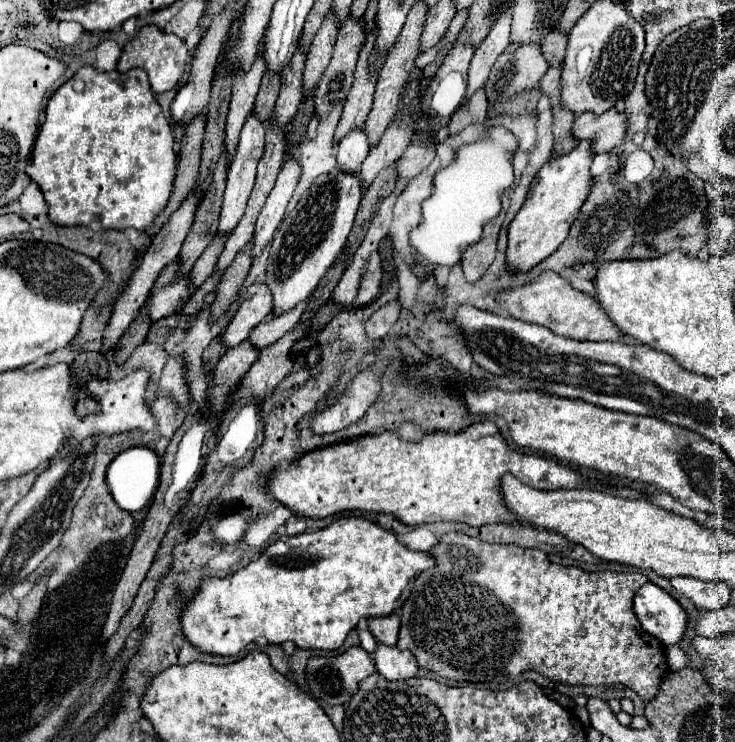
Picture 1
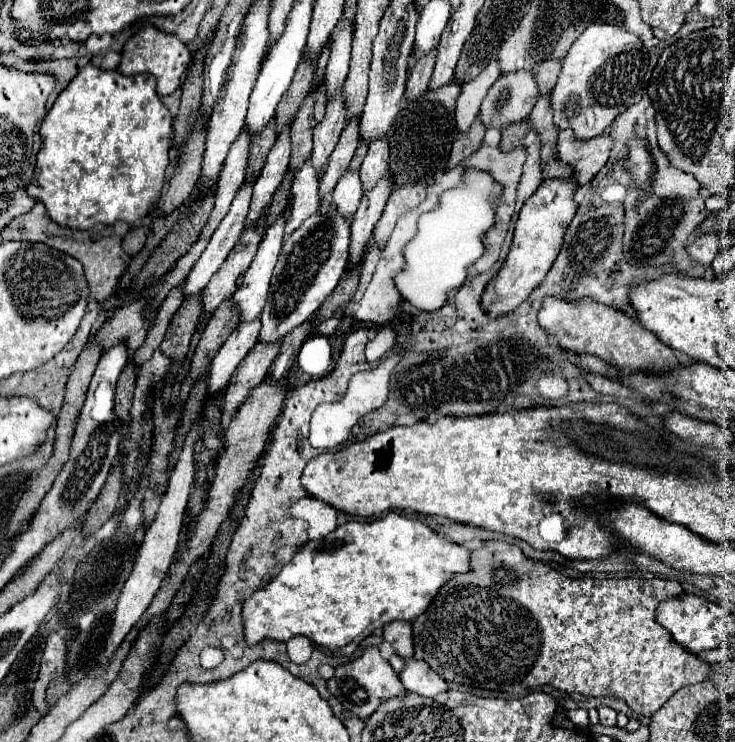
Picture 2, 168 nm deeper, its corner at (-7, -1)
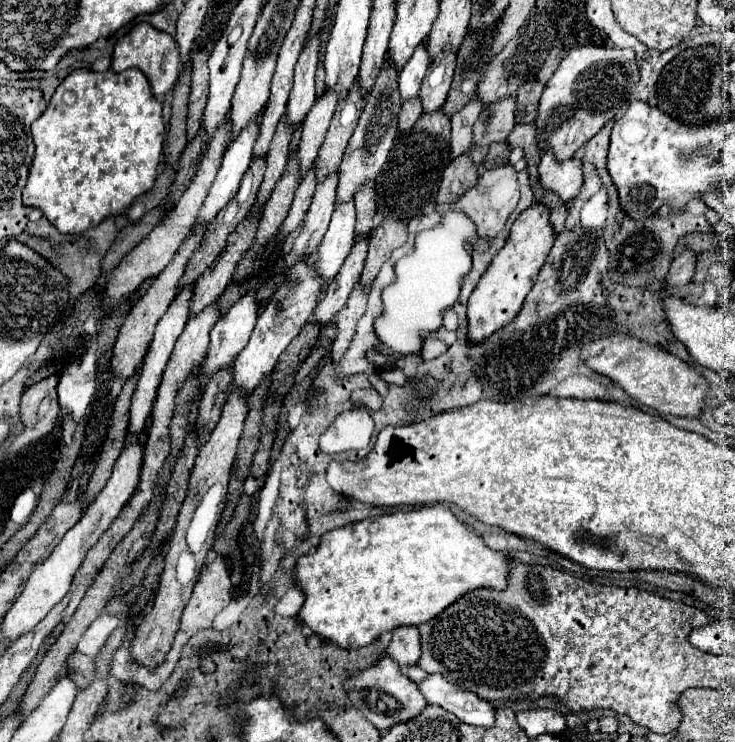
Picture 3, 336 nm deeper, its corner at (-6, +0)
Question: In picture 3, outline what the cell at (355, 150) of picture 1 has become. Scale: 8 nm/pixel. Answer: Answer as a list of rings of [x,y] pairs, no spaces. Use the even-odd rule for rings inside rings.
[[[335,204],[331,224],[319,246],[319,256],[315,260],[317,272],[323,276],[323,286],[327,286],[339,272],[343,260],[347,258],[355,240],[355,204]]]

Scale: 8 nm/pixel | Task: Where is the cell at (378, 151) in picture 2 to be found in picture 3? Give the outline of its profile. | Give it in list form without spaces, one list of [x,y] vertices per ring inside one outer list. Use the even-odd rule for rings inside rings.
[[[367,184],[359,196],[355,196],[355,208],[357,208],[357,234],[371,232],[375,228],[373,216],[375,216],[375,186]]]

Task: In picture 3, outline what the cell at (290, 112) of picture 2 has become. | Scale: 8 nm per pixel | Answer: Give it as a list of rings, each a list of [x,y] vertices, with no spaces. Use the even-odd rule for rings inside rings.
[[[283,114],[281,122],[277,124],[277,130],[275,130],[275,136],[271,140],[271,148],[267,152],[267,172],[265,172],[265,180],[261,184],[261,190],[259,190],[259,198],[255,202],[255,208],[259,210],[271,196],[273,192],[273,186],[275,182],[279,180],[283,168],[285,168],[285,162],[287,162],[287,156],[289,156],[289,144],[291,144],[291,138],[293,138],[293,132],[287,132],[287,128],[283,128],[283,120],[287,118],[287,114]]]

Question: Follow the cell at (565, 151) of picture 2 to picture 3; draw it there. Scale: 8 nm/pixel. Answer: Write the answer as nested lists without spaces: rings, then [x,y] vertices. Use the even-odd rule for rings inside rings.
[[[545,152],[539,164],[539,176],[543,188],[551,188],[561,200],[573,200],[583,186],[583,160],[571,158],[557,162],[553,152]]]

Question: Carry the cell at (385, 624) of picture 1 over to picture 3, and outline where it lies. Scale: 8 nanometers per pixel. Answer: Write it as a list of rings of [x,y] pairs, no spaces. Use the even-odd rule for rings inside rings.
[[[401,626],[395,628],[391,638],[391,644],[387,646],[385,654],[389,654],[401,668],[407,668],[411,664],[417,664],[421,656],[421,644],[419,644],[419,632],[415,626]]]

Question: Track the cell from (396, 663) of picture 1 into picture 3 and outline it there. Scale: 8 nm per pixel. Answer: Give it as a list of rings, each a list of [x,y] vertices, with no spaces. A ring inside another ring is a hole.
[[[429,674],[419,684],[421,694],[429,704],[437,704],[447,712],[453,712],[461,722],[473,726],[493,726],[493,704],[479,698],[477,694],[459,688],[459,684],[451,684],[443,680],[439,674]]]

